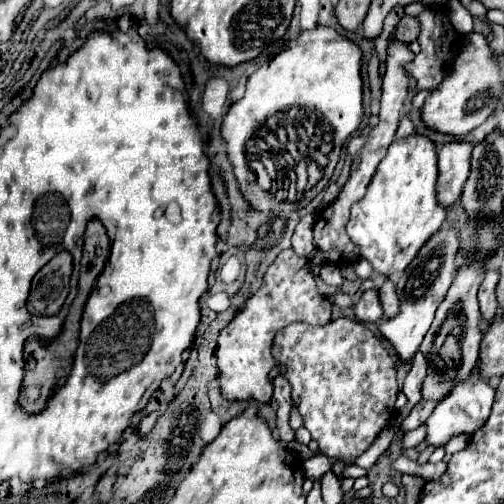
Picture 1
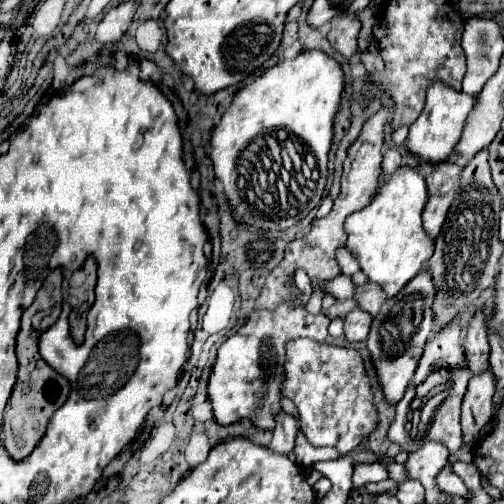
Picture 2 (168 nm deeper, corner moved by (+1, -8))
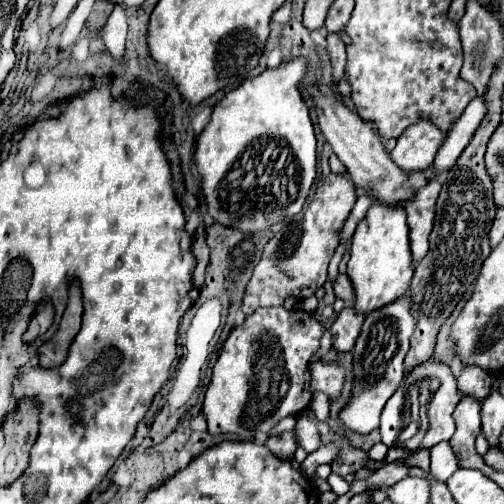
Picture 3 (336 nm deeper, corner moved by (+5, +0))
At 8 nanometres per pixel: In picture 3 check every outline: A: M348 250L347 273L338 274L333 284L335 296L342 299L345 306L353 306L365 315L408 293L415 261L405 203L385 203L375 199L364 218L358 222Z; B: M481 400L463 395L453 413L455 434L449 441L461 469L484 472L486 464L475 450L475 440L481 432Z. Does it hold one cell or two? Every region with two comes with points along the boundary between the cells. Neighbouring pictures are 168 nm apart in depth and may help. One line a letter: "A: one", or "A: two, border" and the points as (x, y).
A: two, border (347, 273), (346, 275), (353, 285), (355, 293), (353, 306)
B: one

